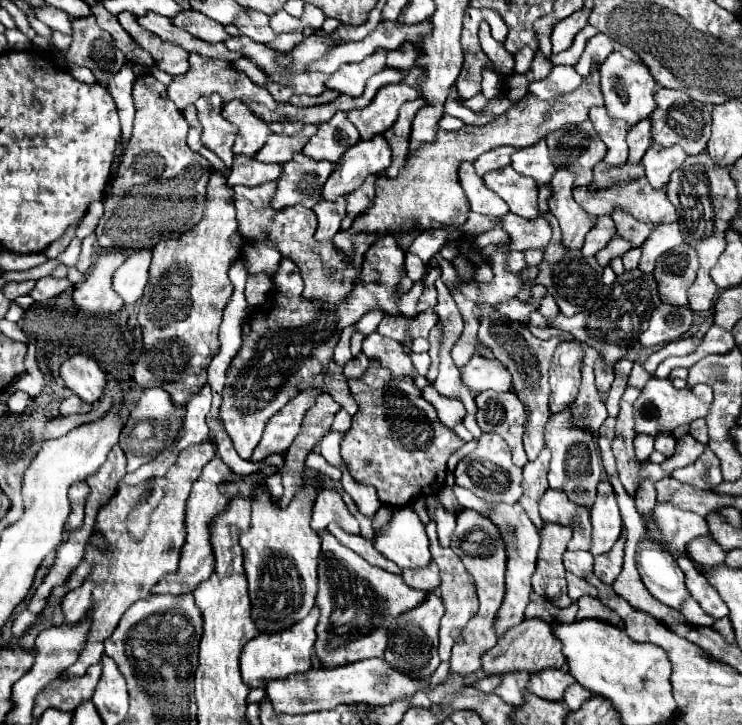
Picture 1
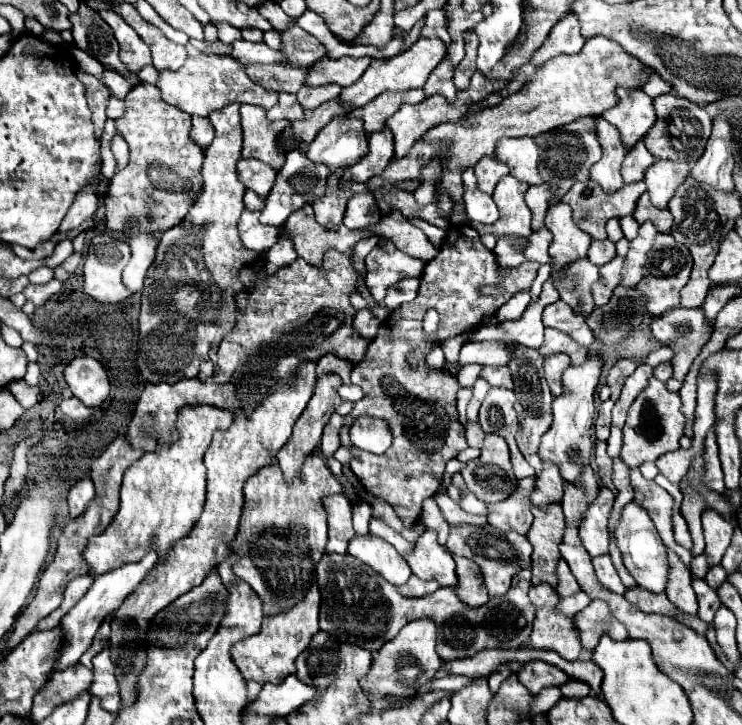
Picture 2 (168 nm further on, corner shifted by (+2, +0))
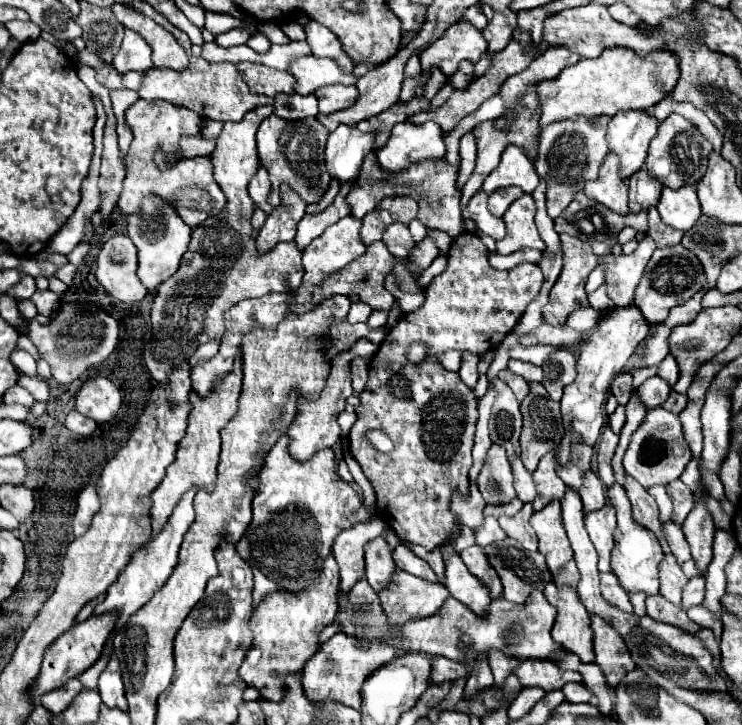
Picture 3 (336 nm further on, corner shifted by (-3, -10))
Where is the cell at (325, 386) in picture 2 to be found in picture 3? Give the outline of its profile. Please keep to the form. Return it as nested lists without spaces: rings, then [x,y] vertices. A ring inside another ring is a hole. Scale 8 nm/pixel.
[[[366,338],[358,340],[352,348],[344,350],[342,354],[338,354],[332,362],[330,362],[330,374],[326,378],[326,386],[320,394],[318,400],[314,402],[300,402],[298,410],[298,418],[296,422],[290,426],[290,430],[286,432],[288,438],[290,438],[290,444],[288,444],[288,450],[290,450],[290,456],[298,462],[306,462],[308,458],[312,458],[318,450],[324,450],[324,448],[332,448],[338,440],[340,440],[340,426],[336,422],[336,416],[344,410],[346,406],[346,398],[352,396],[352,384],[350,384],[350,360],[354,360],[356,356],[374,356],[374,352],[378,350],[378,346],[374,346],[372,342],[368,342]]]

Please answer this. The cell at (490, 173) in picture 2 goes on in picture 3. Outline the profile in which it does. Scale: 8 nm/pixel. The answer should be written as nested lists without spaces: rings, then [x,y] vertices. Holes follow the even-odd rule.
[[[510,186],[506,190],[494,190],[494,194],[488,196],[488,210],[492,210],[494,216],[502,216],[506,212],[506,208],[522,196],[522,190]]]

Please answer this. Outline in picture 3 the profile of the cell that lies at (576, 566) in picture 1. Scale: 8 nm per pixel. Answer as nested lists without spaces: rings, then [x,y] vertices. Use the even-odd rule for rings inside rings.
[[[594,472],[586,474],[580,498],[584,502],[584,516],[606,504],[606,486],[602,484],[602,480]]]

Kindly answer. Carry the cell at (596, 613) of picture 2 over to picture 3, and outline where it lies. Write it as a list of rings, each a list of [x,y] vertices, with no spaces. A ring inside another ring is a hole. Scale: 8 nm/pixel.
[[[592,616],[592,632],[594,632],[594,654],[596,664],[602,668],[608,686],[618,686],[626,674],[636,664],[626,650],[626,642],[622,636],[602,618]]]

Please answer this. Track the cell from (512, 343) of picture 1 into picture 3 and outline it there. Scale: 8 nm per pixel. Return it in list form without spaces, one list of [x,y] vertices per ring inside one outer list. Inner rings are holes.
[[[530,382],[530,392],[528,396],[522,400],[522,416],[524,416],[524,428],[522,428],[522,436],[520,436],[520,448],[522,448],[522,464],[526,466],[528,472],[534,472],[538,466],[538,460],[552,452],[562,436],[564,436],[564,426],[562,426],[562,416],[560,416],[560,404],[554,402],[548,394],[546,388],[540,382]]]

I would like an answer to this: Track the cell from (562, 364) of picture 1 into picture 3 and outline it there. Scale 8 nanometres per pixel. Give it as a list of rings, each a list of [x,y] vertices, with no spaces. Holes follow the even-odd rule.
[[[558,350],[544,362],[544,388],[558,402],[562,398],[564,388],[576,378],[576,358],[568,350]]]

